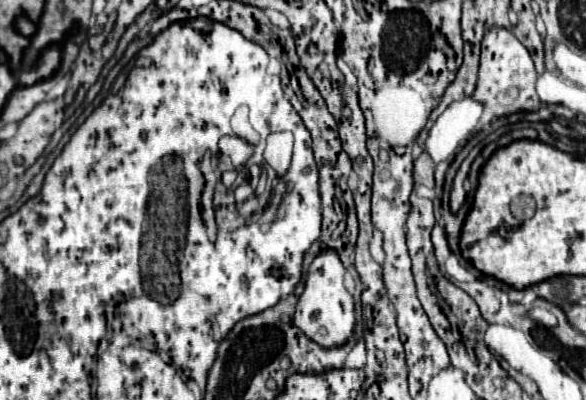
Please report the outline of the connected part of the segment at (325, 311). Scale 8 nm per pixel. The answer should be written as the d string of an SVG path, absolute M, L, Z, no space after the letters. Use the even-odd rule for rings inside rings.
M322 251L310 271L306 276L305 288L300 295L300 301L296 305L296 313L294 313L294 323L296 327L314 343L318 343L324 349L330 347L342 347L354 331L354 299L352 295L346 291L342 277L344 277L344 265L340 263L340 257L336 255L336 251Z

